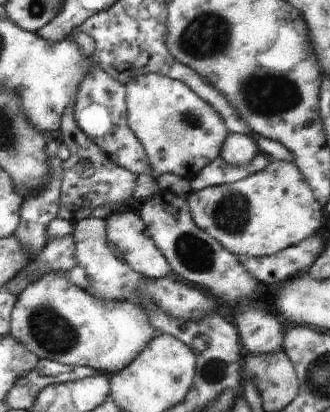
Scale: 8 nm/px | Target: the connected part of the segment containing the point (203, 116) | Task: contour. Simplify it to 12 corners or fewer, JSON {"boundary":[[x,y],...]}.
{"boundary":[[134,75],[127,121],[151,175],[198,176],[230,130],[187,85]]}

